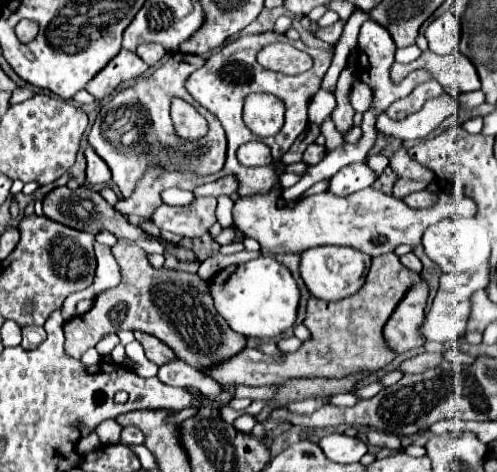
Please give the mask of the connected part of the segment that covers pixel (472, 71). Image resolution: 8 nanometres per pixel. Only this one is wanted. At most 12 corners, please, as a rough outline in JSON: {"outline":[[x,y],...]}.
{"outline":[[423,51],[411,63],[393,63],[399,83],[415,69],[431,71],[455,99],[481,89],[477,69],[459,51]]}

